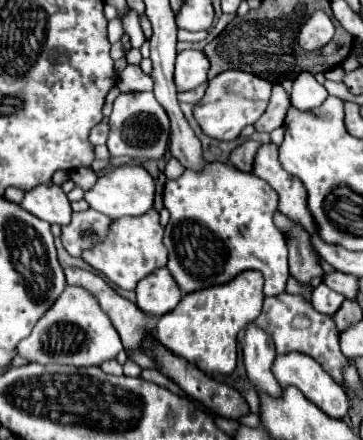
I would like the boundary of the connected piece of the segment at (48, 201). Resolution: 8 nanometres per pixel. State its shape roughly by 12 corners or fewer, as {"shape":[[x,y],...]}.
{"shape":[[56,183],[36,185],[20,207],[42,221],[68,225],[70,201]]}

